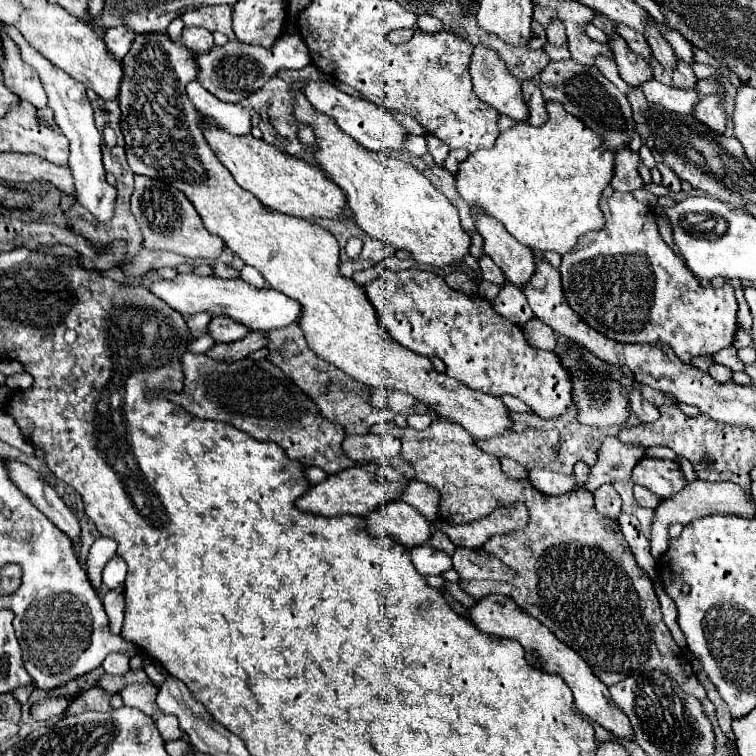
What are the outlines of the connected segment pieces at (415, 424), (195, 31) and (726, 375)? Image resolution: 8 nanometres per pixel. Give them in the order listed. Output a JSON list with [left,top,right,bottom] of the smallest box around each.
[[407,414,433,430],[181,28,213,52],[709,364,733,384]]

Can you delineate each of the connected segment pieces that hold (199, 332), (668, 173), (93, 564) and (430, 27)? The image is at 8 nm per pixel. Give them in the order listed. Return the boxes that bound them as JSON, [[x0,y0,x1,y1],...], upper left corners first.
[[187,312,209,338],[659,168,681,190],[87,538,117,576],[417,16,443,34]]

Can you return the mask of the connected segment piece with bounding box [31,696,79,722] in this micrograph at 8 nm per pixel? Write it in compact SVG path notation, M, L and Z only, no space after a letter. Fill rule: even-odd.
M53 696L53 698L45 698L45 700L41 700L41 702L31 706L31 716L35 720L39 720L39 722L49 720L53 716L61 716L67 710L67 706L71 704L71 700L75 700L75 698L79 698L79 696Z

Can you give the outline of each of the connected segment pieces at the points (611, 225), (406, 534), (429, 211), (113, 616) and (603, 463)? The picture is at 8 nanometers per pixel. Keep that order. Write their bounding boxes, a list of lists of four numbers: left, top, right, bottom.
[[559,192,737,364],[365,500,431,548],[291,82,471,268],[103,590,125,634],[585,436,645,492]]

